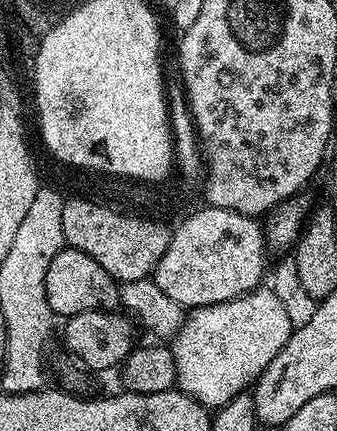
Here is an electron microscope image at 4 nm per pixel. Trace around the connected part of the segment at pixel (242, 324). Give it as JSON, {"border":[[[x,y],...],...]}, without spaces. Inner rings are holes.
{"border":[[[255,289],[232,301],[191,310],[182,328],[172,340],[178,374],[177,386],[185,395],[192,396],[207,409],[223,407],[228,401],[232,401],[232,397],[243,394],[262,374],[262,370],[269,365],[272,357],[276,357],[276,353],[280,353],[280,349],[284,349],[284,345],[290,339],[292,326],[284,305],[274,290],[262,290]]]}

